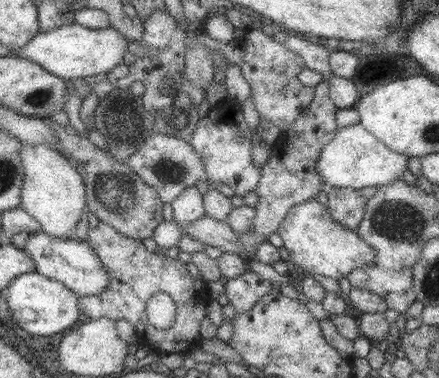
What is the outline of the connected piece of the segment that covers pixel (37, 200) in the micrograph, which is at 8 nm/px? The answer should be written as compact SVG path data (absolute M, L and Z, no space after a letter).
M21 144L17 155L23 170L19 208L33 217L40 225L40 231L49 237L69 239L69 233L77 226L83 205L86 204L81 176L57 150L45 144Z

